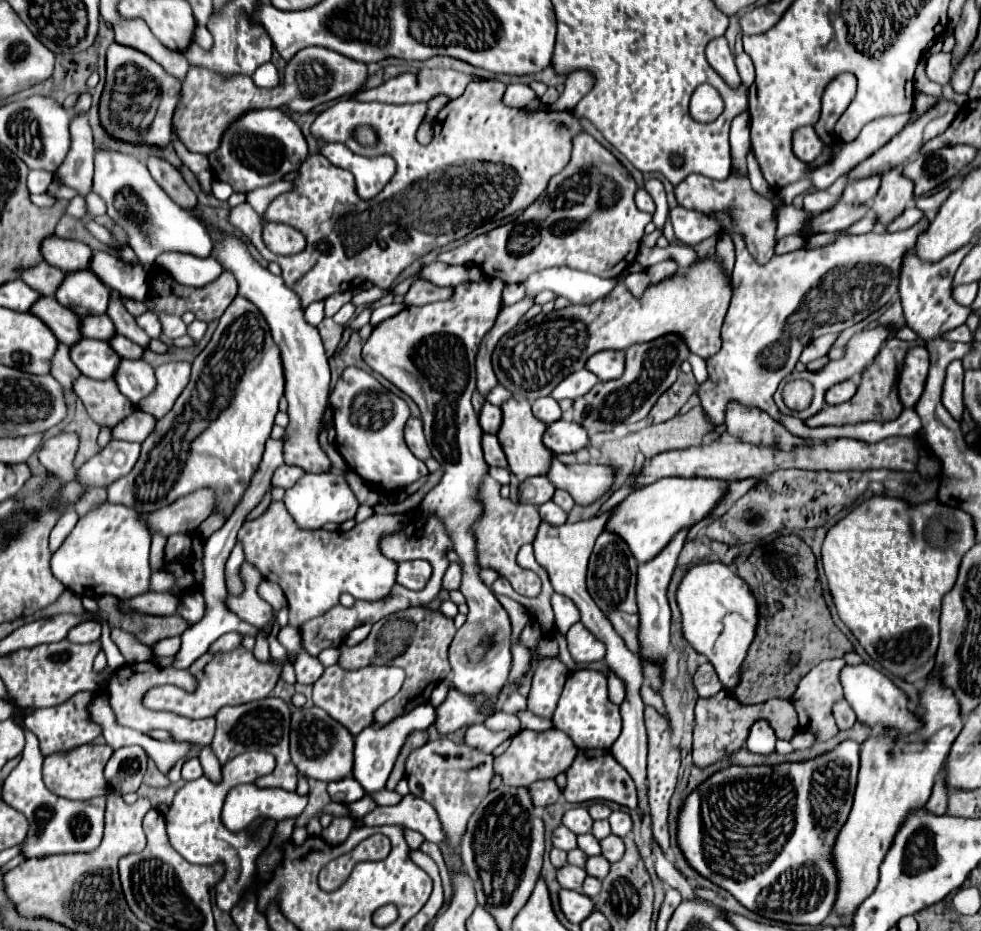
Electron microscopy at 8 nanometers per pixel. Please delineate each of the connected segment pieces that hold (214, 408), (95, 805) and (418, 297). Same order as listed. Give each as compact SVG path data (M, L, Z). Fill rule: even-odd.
M237 295L221 315L219 325L207 347L195 357L189 385L183 389L173 409L163 419L157 421L155 431L143 441L141 457L135 463L133 471L117 479L107 489L107 501L115 505L127 505L137 513L151 513L199 489L215 489L215 497L219 497L219 505L215 505L215 513L221 513L225 519L231 517L235 509L235 501L239 501L243 489L247 487L247 481L251 481L251 473L259 469L259 461L263 459L265 441L271 435L271 427L281 395L283 395L283 367L281 367L279 349L271 339L267 321L251 301ZM193 419L207 419L209 423L205 423L207 425L205 429L201 427L195 429ZM187 435L205 435L205 453L193 451L189 447L191 441L187 439Z
M25 729L25 737L27 737L27 743L23 749L23 757L3 783L3 801L13 809L21 811L29 821L29 833L23 845L23 855L45 857L45 855L61 855L61 853L95 851L103 837L103 815L105 815L107 795L93 797L87 801L71 801L51 793L41 779L43 755L39 751L37 737L27 729Z
M415 279L409 287L409 291L405 293L405 301L403 305L427 305L433 301L445 301L447 297L451 297L453 287L439 287L431 281L425 279Z

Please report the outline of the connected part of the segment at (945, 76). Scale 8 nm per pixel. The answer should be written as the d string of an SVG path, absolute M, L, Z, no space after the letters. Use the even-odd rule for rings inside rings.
M933 53L927 59L927 77L939 85L949 83L951 79L951 55L949 53Z

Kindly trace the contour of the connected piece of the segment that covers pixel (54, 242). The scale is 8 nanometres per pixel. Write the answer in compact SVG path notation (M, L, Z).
M53 235L43 241L43 257L49 265L65 273L75 273L75 271L89 269L93 249L81 241L59 239Z

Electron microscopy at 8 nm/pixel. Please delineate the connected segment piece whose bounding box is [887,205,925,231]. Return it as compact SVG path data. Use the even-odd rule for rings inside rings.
M909 205L909 207L903 211L903 215L897 217L897 221L893 221L887 229L889 229L889 231L903 231L903 229L909 229L911 225L915 225L915 223L919 223L919 221L923 221L923 219L925 219L925 215L921 213L921 209L917 209L915 205Z

